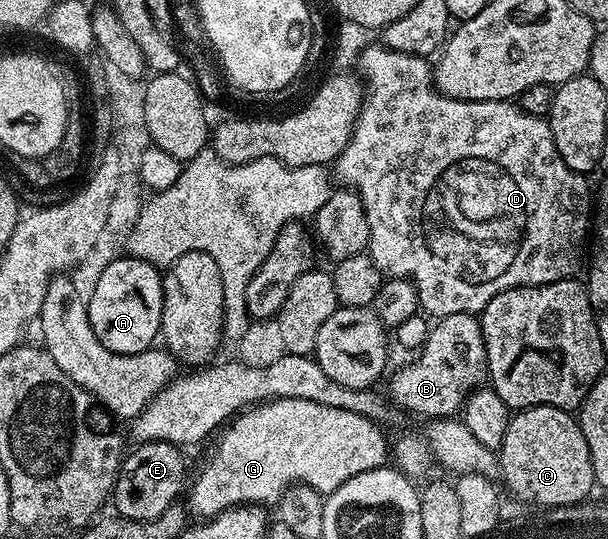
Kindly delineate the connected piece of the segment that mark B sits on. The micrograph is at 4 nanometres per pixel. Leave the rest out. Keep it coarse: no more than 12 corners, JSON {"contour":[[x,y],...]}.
{"contour":[[479,316],[438,317],[389,396],[451,418],[480,387]]}

